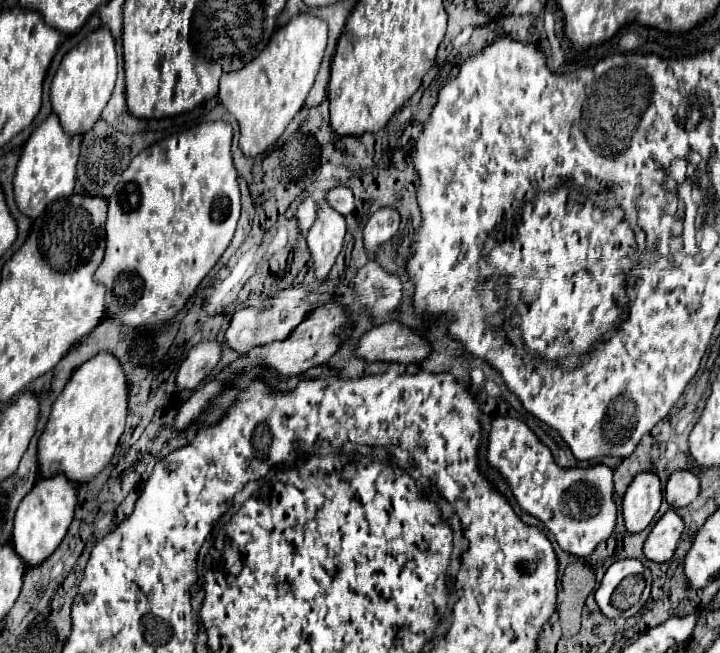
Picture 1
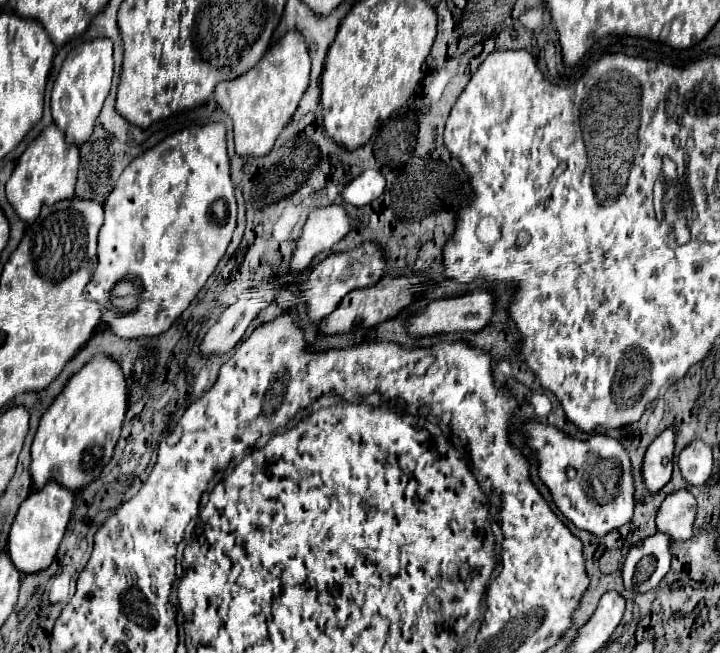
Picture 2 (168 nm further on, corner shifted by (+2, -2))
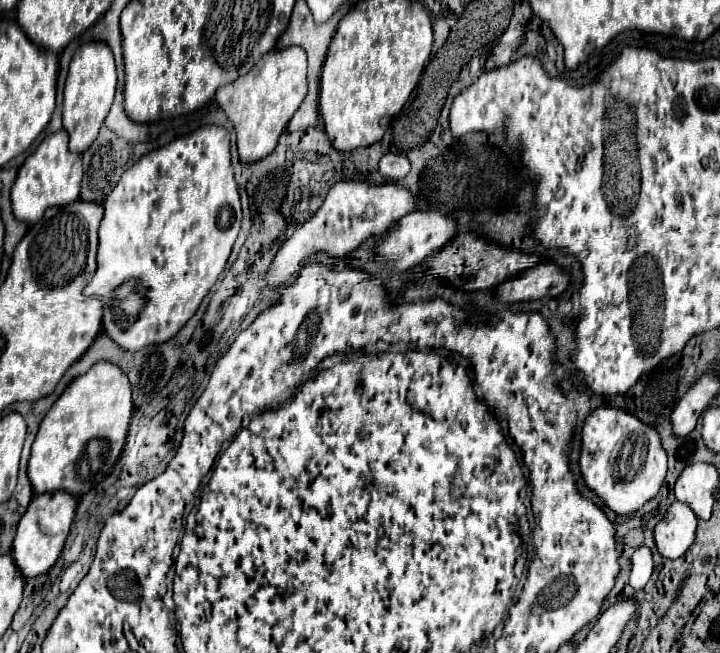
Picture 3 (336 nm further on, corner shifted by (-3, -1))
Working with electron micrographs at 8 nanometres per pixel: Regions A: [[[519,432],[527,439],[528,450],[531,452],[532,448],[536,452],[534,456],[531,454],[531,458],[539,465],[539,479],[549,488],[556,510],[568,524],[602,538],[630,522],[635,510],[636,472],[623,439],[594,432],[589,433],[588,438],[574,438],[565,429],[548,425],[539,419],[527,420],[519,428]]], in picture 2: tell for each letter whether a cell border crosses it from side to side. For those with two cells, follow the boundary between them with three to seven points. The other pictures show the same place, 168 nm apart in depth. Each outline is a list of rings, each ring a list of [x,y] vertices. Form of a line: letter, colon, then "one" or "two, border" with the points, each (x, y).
A: one

